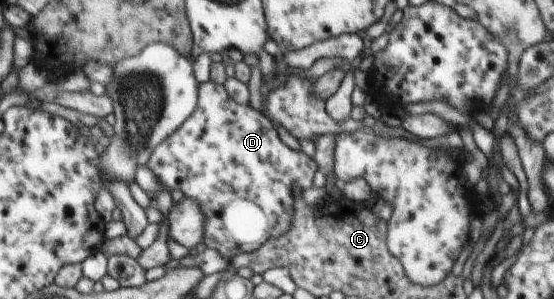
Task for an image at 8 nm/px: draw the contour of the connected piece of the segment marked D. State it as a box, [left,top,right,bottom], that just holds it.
[146,81,318,261]

